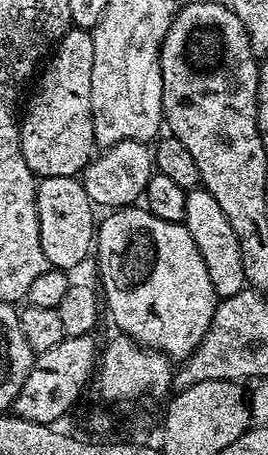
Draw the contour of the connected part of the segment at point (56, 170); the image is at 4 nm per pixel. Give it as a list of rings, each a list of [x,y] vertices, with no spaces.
[[[78,28],[68,30],[59,39],[50,57],[46,59],[46,66],[47,71],[43,75],[42,73],[38,75],[39,83],[35,86],[35,95],[27,102],[27,111],[22,111],[21,114],[19,123],[21,156],[25,156],[25,164],[29,164],[29,168],[39,178],[53,176],[73,178],[82,175],[83,169],[83,173],[88,169],[97,150],[93,136],[93,104],[91,103],[91,73],[93,72],[91,30]]]

